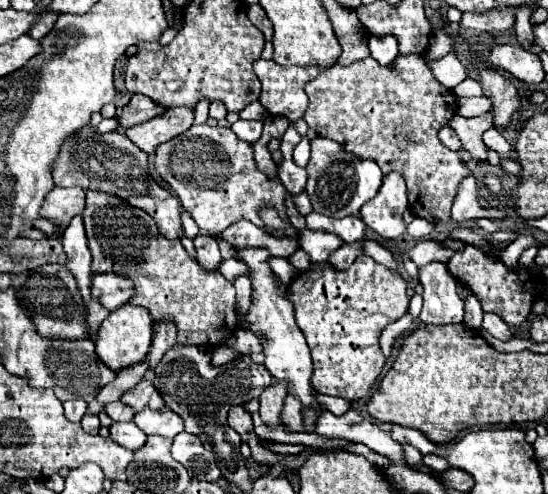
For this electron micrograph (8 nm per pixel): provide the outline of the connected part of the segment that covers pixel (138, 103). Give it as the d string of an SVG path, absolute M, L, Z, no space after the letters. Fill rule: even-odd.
M135 94L129 104L123 108L123 112L119 114L119 126L123 130L135 126L135 124L141 124L141 122L147 122L155 116L161 116L165 112L163 106L159 106L157 102L149 100L147 96L143 94Z

